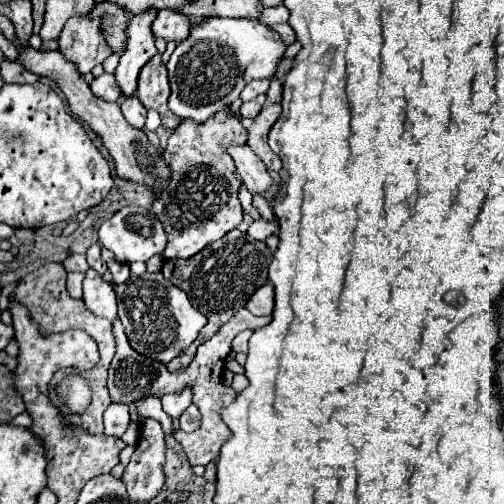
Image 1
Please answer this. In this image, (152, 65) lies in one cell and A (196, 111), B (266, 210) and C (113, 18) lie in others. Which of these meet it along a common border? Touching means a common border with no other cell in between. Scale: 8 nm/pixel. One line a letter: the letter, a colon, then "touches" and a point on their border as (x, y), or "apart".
A: touches (170, 94)
B: apart
C: apart

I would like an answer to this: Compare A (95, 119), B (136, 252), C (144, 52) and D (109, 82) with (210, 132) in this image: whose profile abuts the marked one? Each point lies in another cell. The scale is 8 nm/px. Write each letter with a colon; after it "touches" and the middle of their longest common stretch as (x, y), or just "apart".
A: touches (169, 174)
B: touches (163, 229)
C: apart
D: apart

